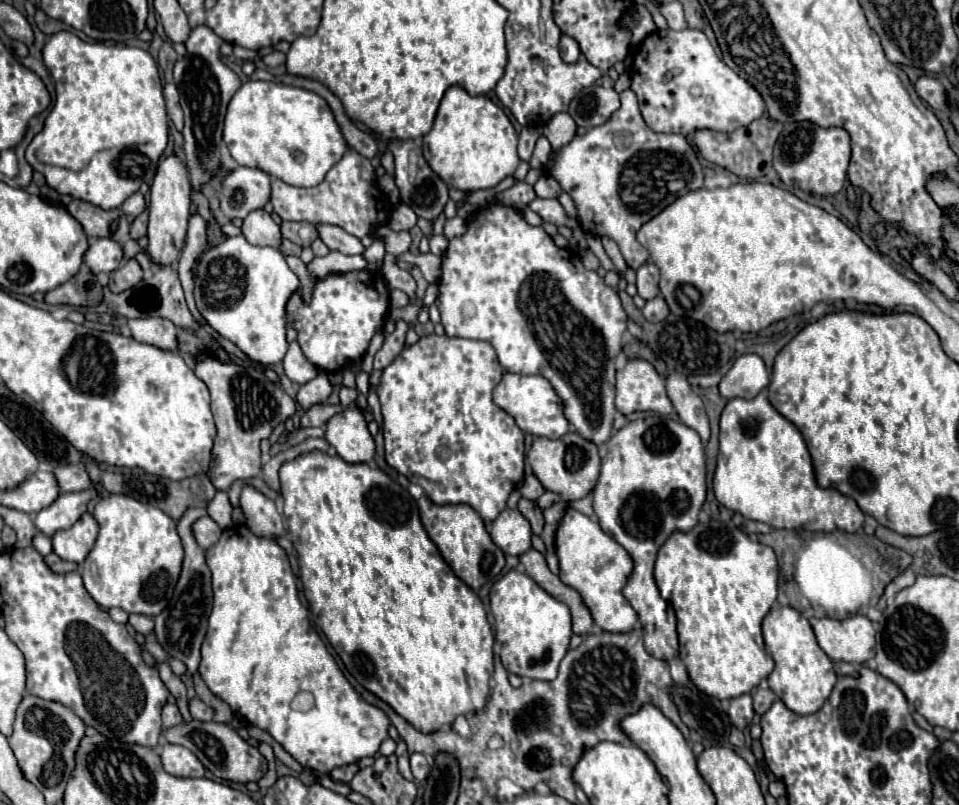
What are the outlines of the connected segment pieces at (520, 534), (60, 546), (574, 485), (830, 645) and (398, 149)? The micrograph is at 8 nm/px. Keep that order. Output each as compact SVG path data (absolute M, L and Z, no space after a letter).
M505 508L491 524L491 538L505 554L521 556L531 548L531 524L519 510Z
M85 512L71 528L55 532L53 540L53 552L69 562L83 564L85 556L95 544L99 532L99 524L91 512Z
M569 432L569 436L557 438L557 440L535 438L533 446L527 454L527 460L529 460L535 476L543 484L543 488L551 490L551 492L559 492L559 496L567 504L575 502L579 498L585 498L593 490L595 480L599 476L599 464L601 464L597 444L593 444L591 440L585 440L577 432Z
M851 616L845 620L833 620L833 618L819 618L813 622L813 630L817 636L819 646L833 662L851 662L851 664L863 664L869 658L875 656L875 630L867 616Z
M393 140L391 144L387 144L387 150L395 158L395 184L399 188L401 202L407 204L417 216L435 222L443 214L443 208L449 200L449 190L445 182L425 162L421 154L421 146L417 146L415 140Z

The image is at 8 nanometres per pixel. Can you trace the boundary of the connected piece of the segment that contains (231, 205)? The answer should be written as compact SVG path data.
M237 166L221 184L221 210L227 218L245 218L249 212L259 210L271 196L269 176L257 168Z

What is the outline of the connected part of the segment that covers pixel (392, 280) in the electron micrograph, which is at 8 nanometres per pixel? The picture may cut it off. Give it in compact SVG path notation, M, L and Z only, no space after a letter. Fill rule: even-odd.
M385 254L381 272L383 272L383 276L385 276L385 280L387 280L387 284L389 284L391 290L393 290L393 288L399 288L399 290L403 290L403 292L409 296L411 302L415 300L415 288L417 288L415 278L411 276L409 270L401 270L401 268L395 264L395 256L393 256L393 254Z

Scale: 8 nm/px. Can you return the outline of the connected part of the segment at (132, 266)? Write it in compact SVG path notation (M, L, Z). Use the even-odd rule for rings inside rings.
M129 258L123 266L109 274L109 288L117 294L127 288L133 288L135 284L139 284L139 280L143 280L143 270L135 258Z

